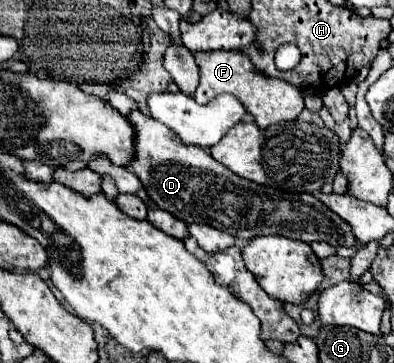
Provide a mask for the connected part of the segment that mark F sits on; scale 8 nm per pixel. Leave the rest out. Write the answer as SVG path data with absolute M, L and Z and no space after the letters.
M214 50L214 52L194 54L194 56L196 56L196 64L200 68L200 84L194 92L194 100L198 104L206 104L220 94L232 94L244 104L246 112L254 118L254 124L260 130L266 130L268 126L278 124L278 122L290 122L290 120L298 118L300 112L304 110L302 90L294 90L294 86L290 86L288 82L282 82L278 78L264 76L260 70L256 70L252 66L252 62L242 52L234 52L234 50L216 52Z

